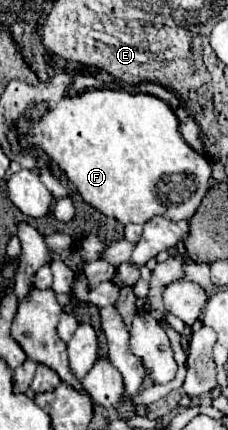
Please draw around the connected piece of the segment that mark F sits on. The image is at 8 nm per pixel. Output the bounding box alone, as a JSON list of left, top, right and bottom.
[17,90,211,224]

